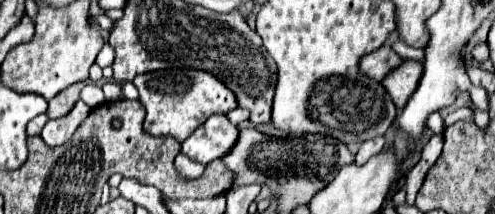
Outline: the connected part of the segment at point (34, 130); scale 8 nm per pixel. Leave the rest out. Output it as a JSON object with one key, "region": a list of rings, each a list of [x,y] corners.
{"region":[[[42,113],[42,115],[38,115],[38,117],[34,117],[30,123],[28,123],[28,135],[40,135],[40,131],[42,131],[42,127],[46,125],[46,121],[48,121],[50,117],[48,117],[48,113]]]}

